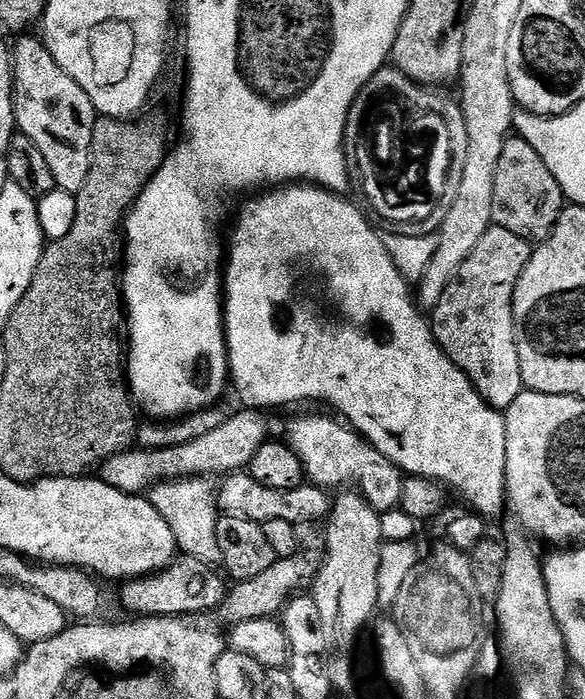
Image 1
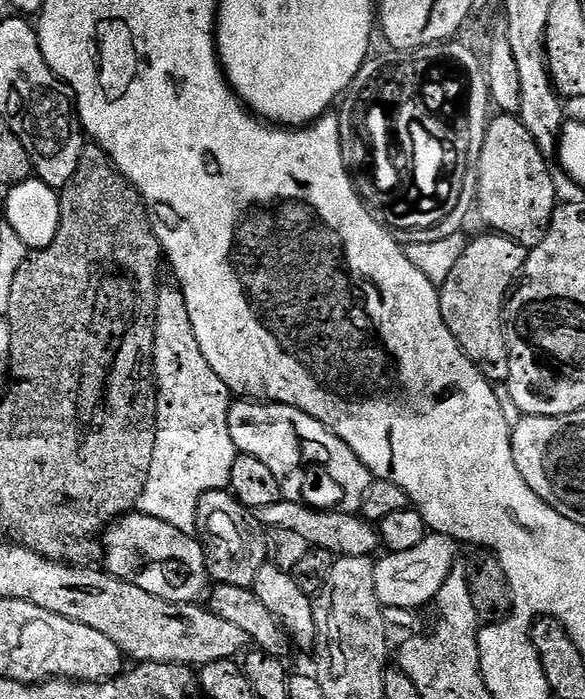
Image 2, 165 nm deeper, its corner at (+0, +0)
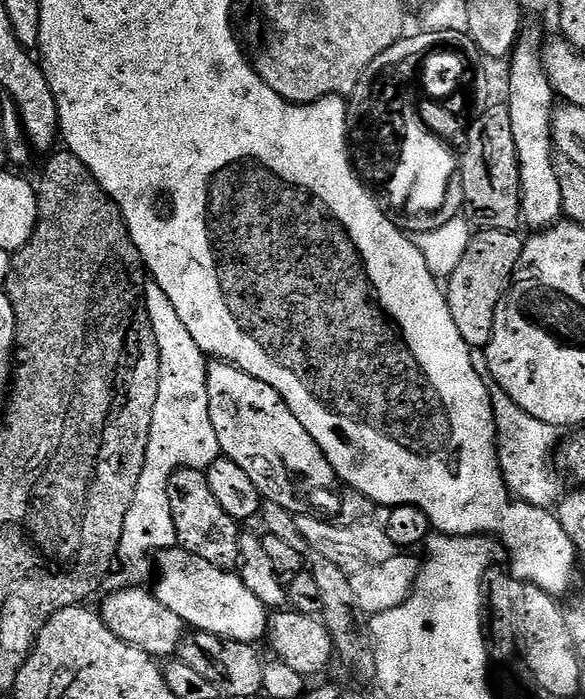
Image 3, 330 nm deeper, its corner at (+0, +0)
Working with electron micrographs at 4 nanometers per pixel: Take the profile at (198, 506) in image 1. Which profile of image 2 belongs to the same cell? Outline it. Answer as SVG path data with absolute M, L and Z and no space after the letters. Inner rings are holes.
M161 287L160 293L158 294L158 302L156 303L156 333L154 334L154 350L152 351L152 370L156 373L156 437L154 438L154 462L150 462L150 474L146 478L146 486L142 490L142 498L140 499L138 508L139 511L144 512L150 518L158 518L178 530L192 534L196 530L196 515L198 514L200 499L208 492L218 492L227 489L228 483L230 482L230 470L234 470L234 462L238 453L234 446L234 438L230 438L230 426L228 425L228 409L234 403L234 396L233 393L228 391L226 382L222 382L222 378L218 378L218 374L214 374L214 370L210 370L210 362L206 362L206 358L198 346L198 338L194 338L194 326L190 326L190 310L186 310L186 298L180 293L179 287L171 287Z

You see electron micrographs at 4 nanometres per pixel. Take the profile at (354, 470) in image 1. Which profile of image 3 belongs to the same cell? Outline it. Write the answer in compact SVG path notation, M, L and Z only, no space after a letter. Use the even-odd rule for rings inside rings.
M227 362L209 363L206 390L210 398L210 422L214 422L221 453L250 474L250 482L258 486L265 501L287 507L288 487L294 496L300 488L337 487L336 472L326 454L322 454L318 442L306 434L306 426L284 405L278 390Z

